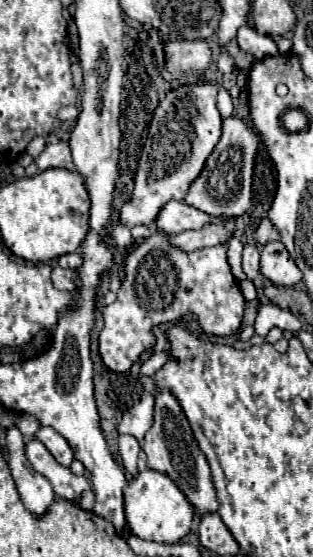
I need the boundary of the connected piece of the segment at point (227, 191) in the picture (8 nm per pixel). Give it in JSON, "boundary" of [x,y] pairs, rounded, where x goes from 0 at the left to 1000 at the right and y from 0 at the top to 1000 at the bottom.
{"boundary":[[[738,206],[712,214],[712,242],[655,293],[649,314],[604,336],[591,364],[681,390],[744,390],[776,386],[802,372],[802,325],[815,278],[834,260],[827,239],[802,232],[770,210]]]}

